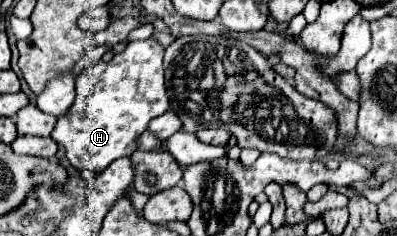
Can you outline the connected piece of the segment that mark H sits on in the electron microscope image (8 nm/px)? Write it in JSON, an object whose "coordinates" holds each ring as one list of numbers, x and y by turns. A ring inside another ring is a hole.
{"coordinates":[[145,39,127,43,127,47,111,61,99,61,79,73,75,101,69,111,57,119,51,131,51,139,65,147,65,155,75,169,91,169,99,173,115,159,127,157,127,153,137,149,137,137,147,130,149,120,170,109,163,55,165,47,159,41]]}

